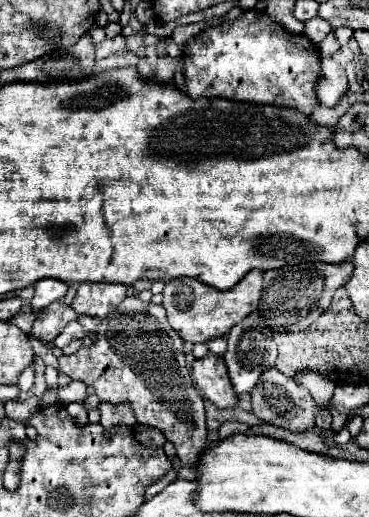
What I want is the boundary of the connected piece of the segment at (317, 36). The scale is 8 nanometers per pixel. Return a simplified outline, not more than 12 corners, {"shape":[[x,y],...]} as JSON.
{"shape":[[318,16],[308,20],[304,36],[310,42],[320,44],[332,26]]}

